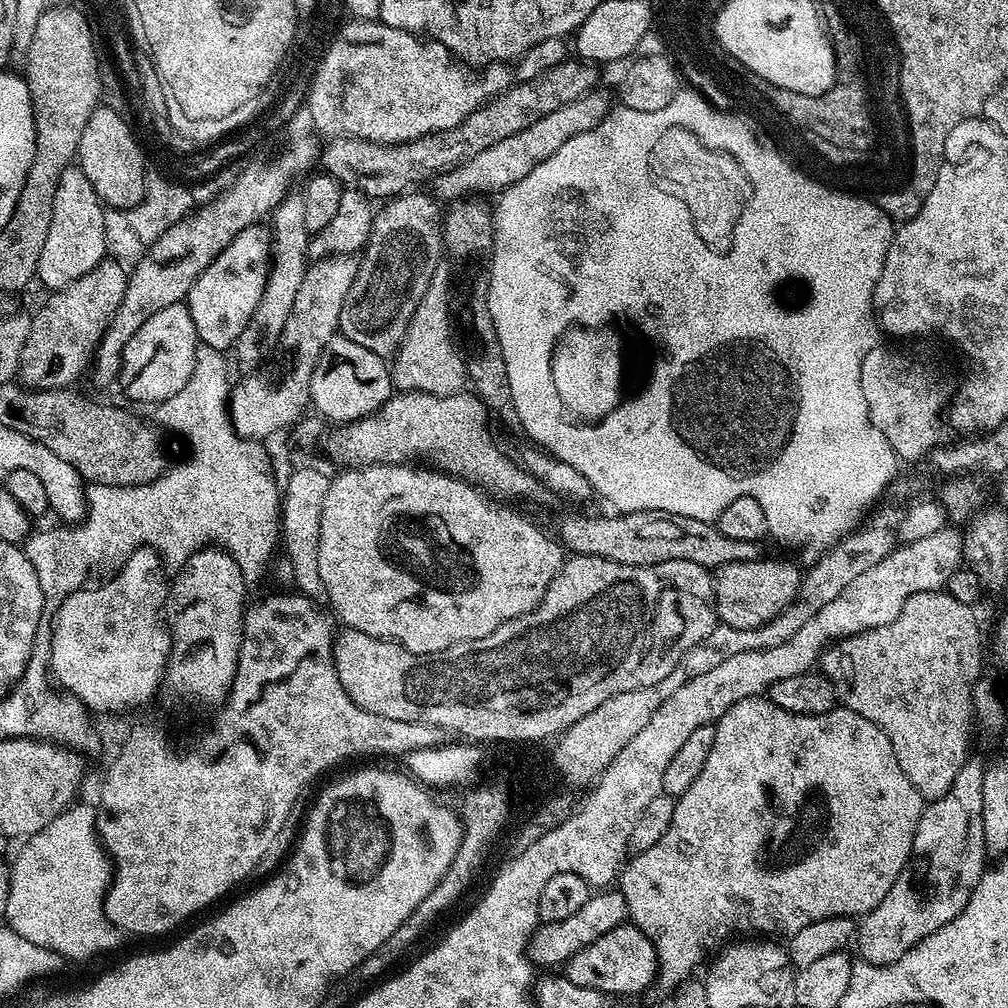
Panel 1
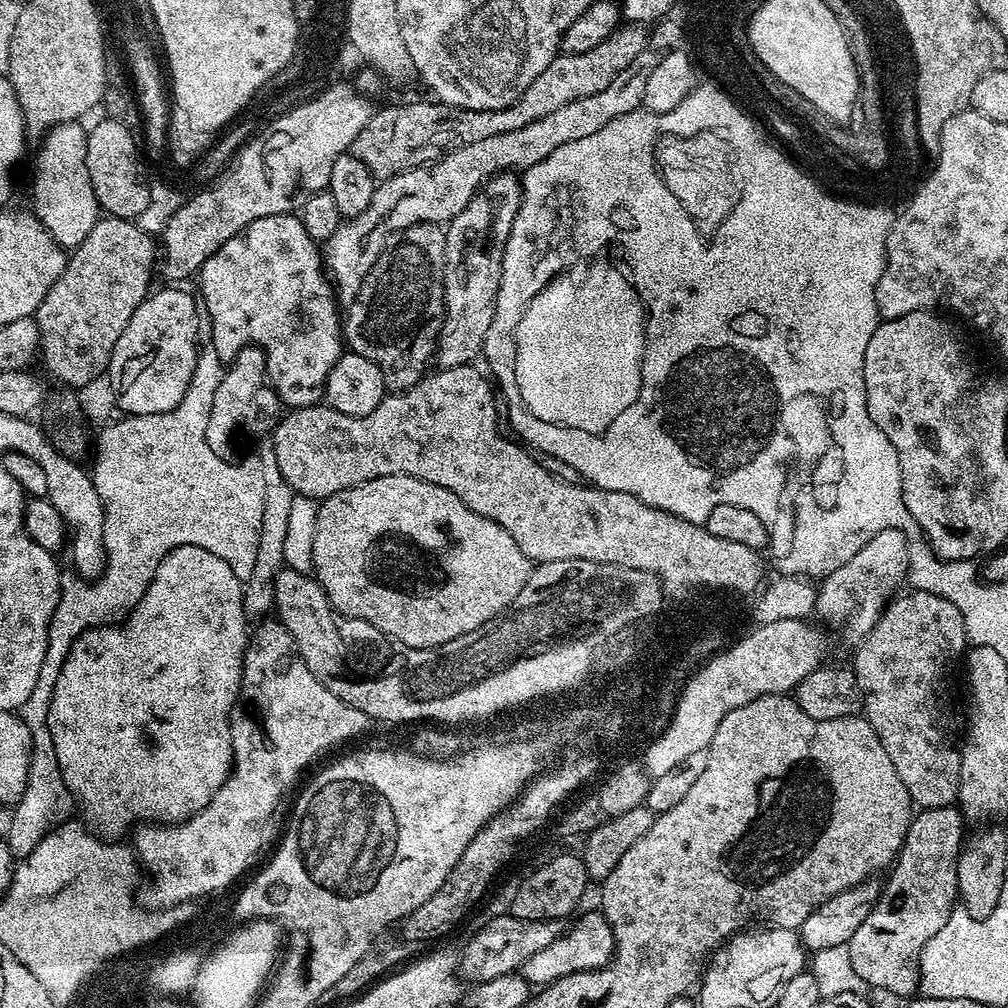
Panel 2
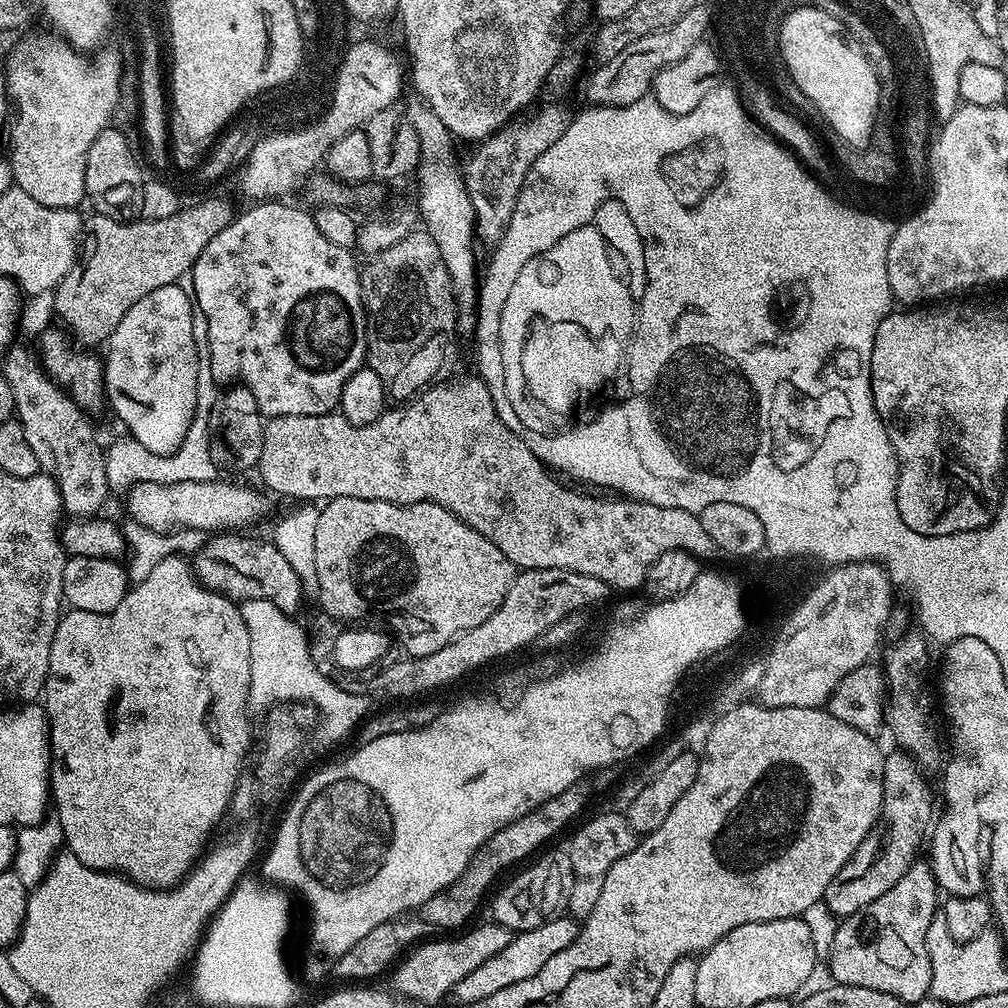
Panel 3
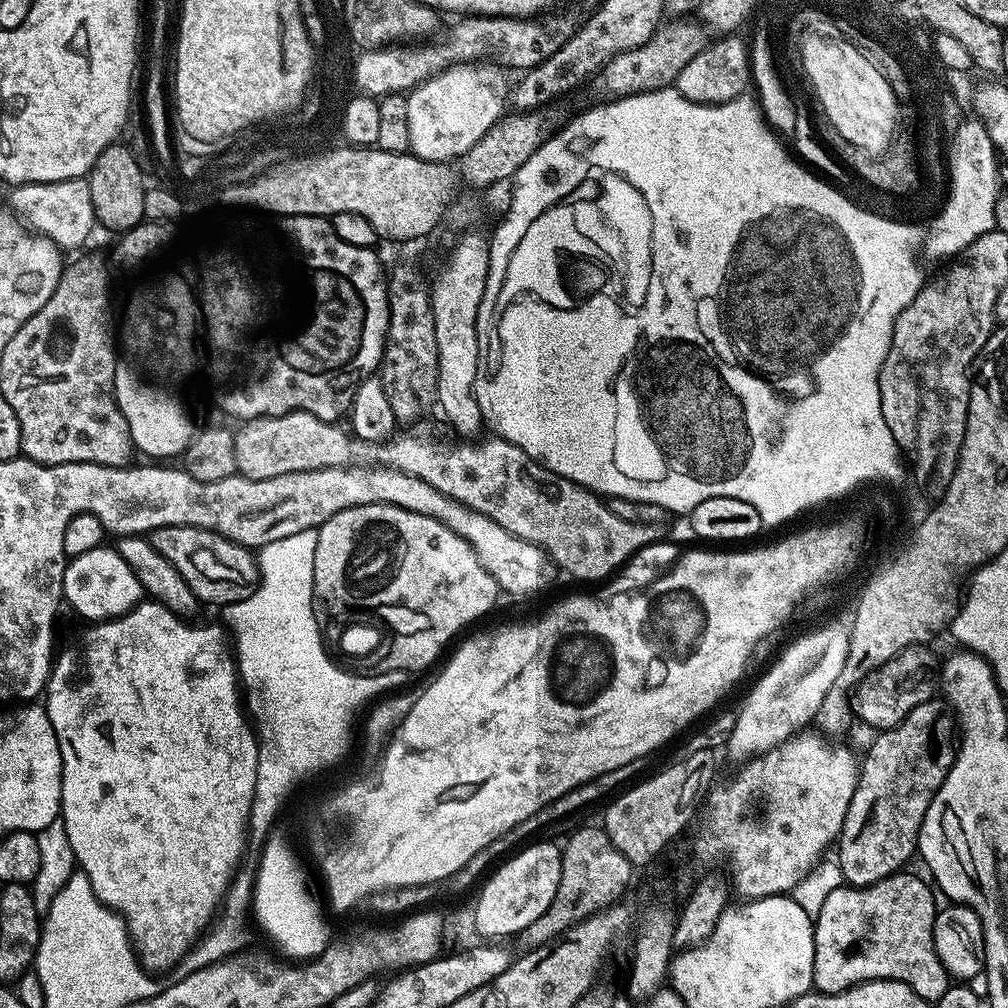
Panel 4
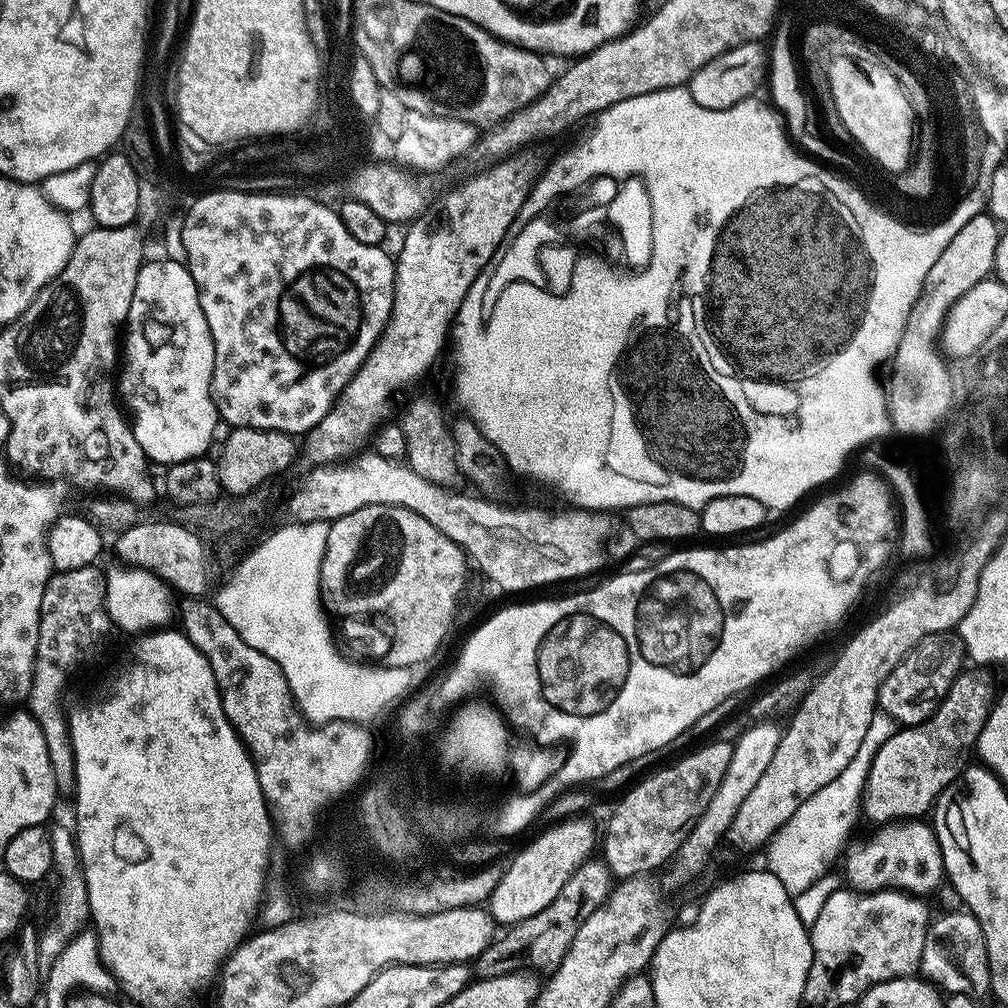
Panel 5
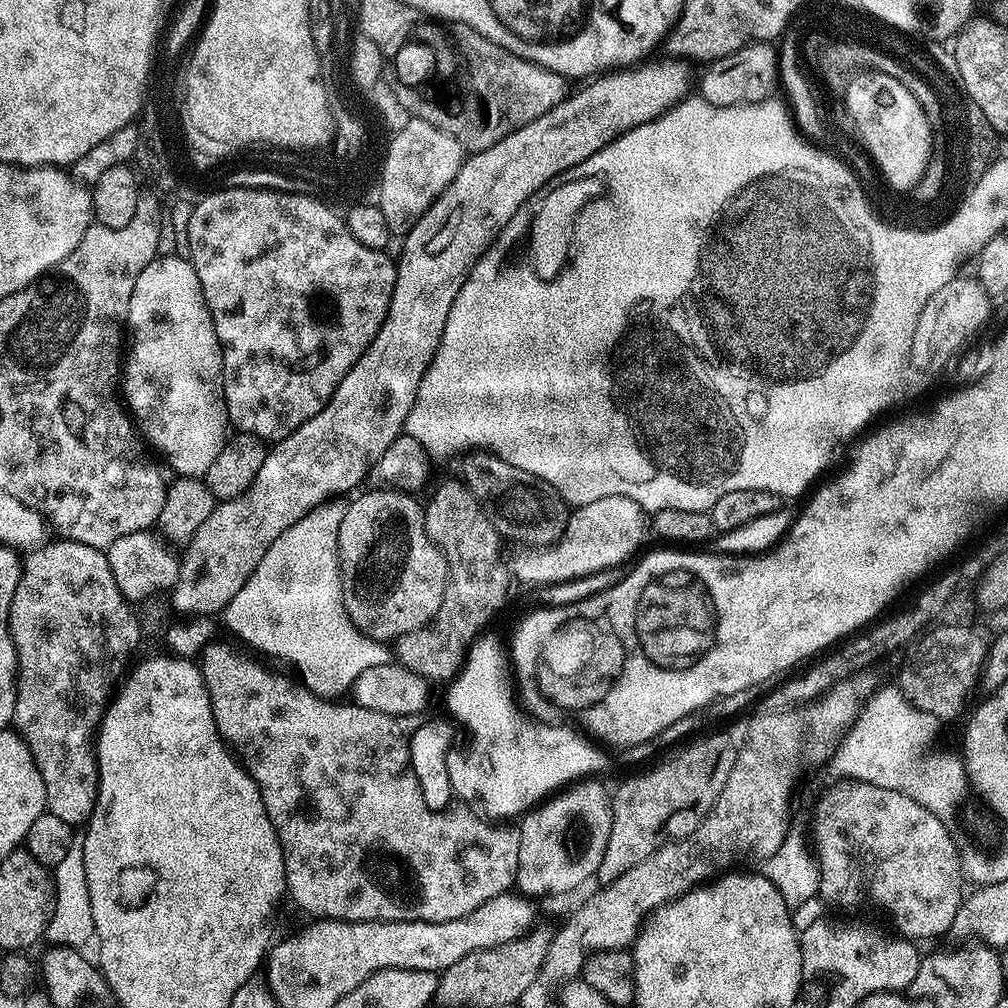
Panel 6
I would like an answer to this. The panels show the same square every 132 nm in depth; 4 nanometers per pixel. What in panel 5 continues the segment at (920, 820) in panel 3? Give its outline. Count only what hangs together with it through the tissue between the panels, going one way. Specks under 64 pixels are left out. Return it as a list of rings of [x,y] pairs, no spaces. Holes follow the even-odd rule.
[[[961,671],[940,705],[921,724],[910,724],[893,731],[890,739],[878,750],[878,754],[874,754],[862,797],[862,816],[865,821],[873,820],[878,824],[876,826],[888,826],[893,822],[923,817],[923,812],[931,813],[936,799],[946,790],[946,786],[950,786],[964,771],[969,763],[968,755],[973,755],[976,740],[980,737],[982,726],[986,726],[986,718],[994,703],[992,676],[988,673],[991,671],[968,671]]]

